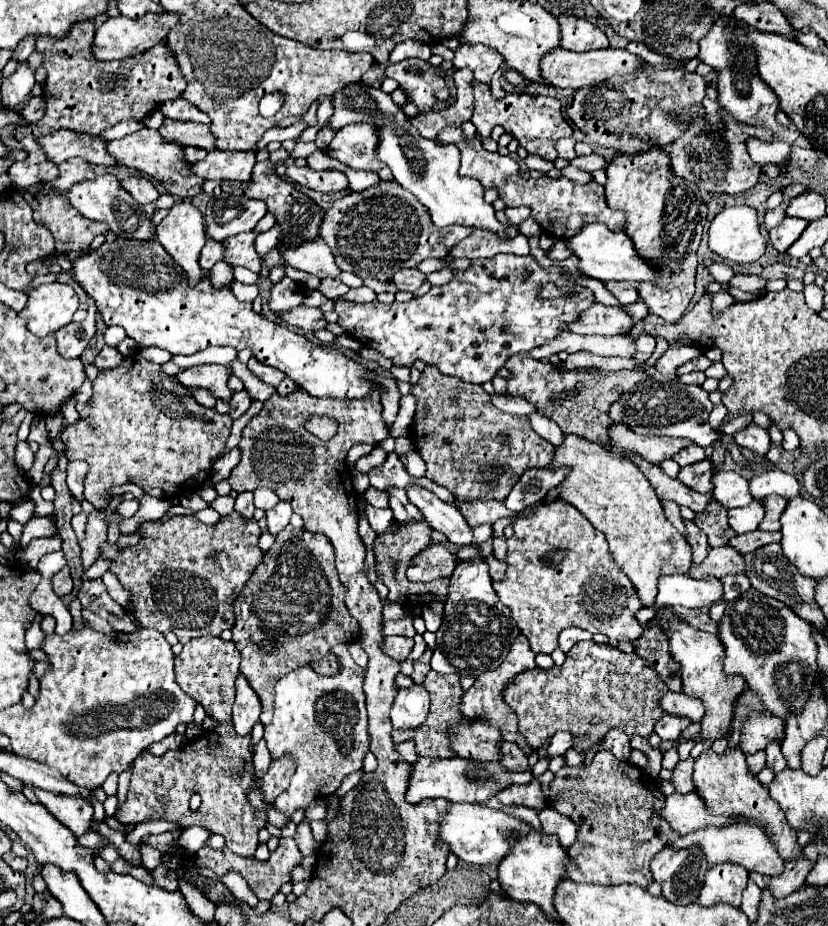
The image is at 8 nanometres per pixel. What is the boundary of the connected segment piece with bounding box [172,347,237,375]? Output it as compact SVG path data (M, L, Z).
M209 347L190 356L173 355L172 362L182 368L207 363L221 363L227 367L229 375L233 375L231 363L237 359L237 351L233 347Z

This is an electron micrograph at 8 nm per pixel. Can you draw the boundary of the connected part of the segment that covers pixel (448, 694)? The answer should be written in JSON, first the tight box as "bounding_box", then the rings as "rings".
{"bounding_box":[393,671,461,757],"rings":[[[429,671],[425,677],[425,687],[431,693],[431,709],[427,719],[423,721],[423,725],[419,729],[395,729],[393,731],[393,741],[401,743],[405,739],[413,739],[417,745],[417,753],[425,755],[425,757],[453,757],[453,751],[449,749],[449,739],[447,739],[447,729],[449,725],[461,717],[459,711],[459,701],[461,701],[461,685],[459,685],[459,677],[445,677],[441,673],[433,673]]]}

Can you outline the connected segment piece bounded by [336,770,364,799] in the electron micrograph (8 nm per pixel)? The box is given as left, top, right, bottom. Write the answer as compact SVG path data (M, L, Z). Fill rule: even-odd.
M360 770L358 772L352 773L351 775L347 776L340 788L336 791L339 799L341 799L347 792L353 789L353 787L356 787L364 775L364 771Z

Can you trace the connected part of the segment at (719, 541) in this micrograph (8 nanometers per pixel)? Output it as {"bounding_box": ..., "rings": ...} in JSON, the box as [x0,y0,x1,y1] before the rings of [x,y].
{"bounding_box":[693,499,737,547],"rings":[[[711,499],[701,513],[695,513],[693,523],[707,533],[711,547],[725,547],[737,535],[727,523],[727,507],[723,507],[717,499]]]}

